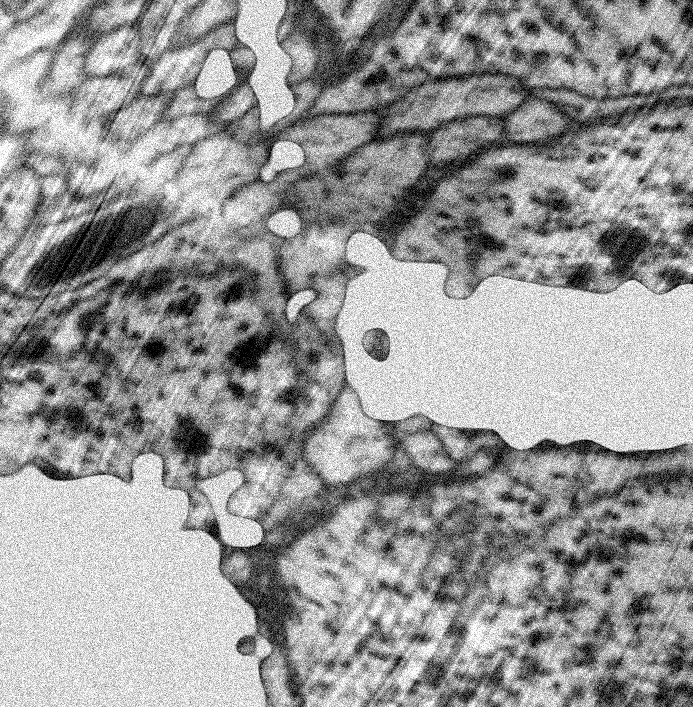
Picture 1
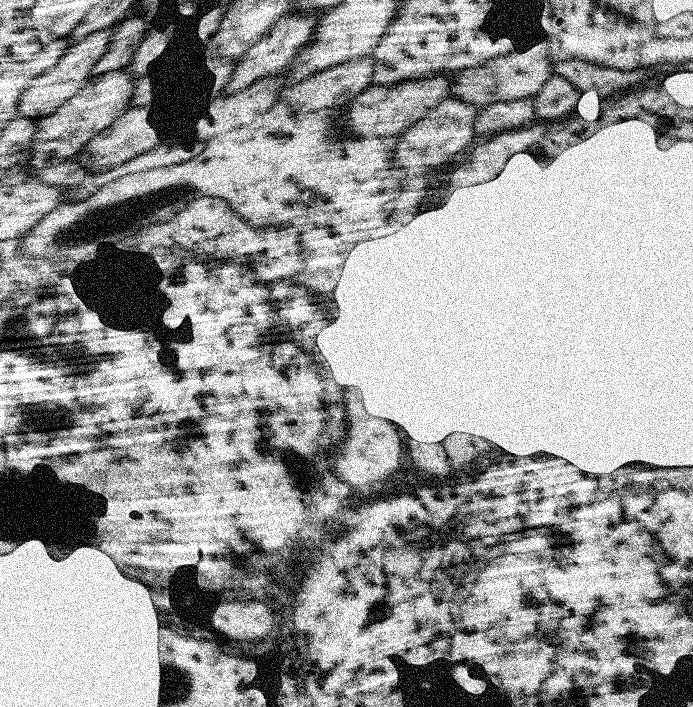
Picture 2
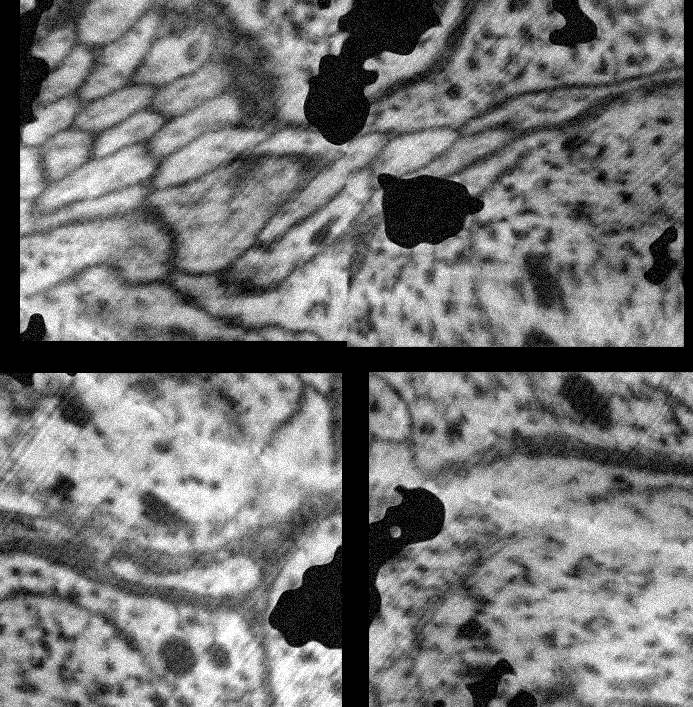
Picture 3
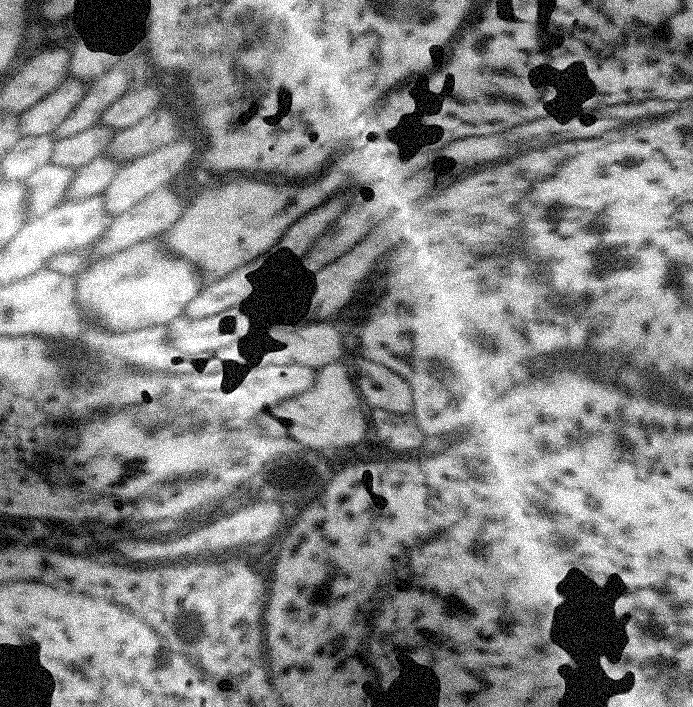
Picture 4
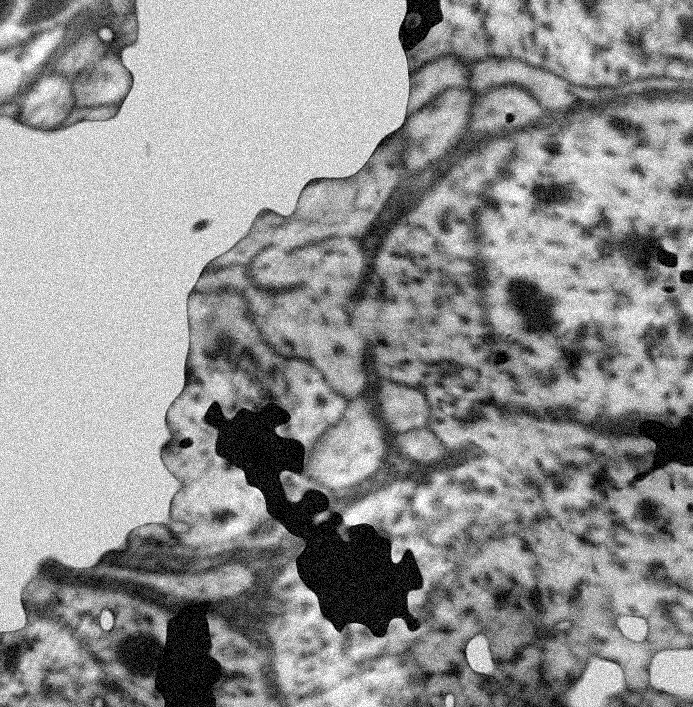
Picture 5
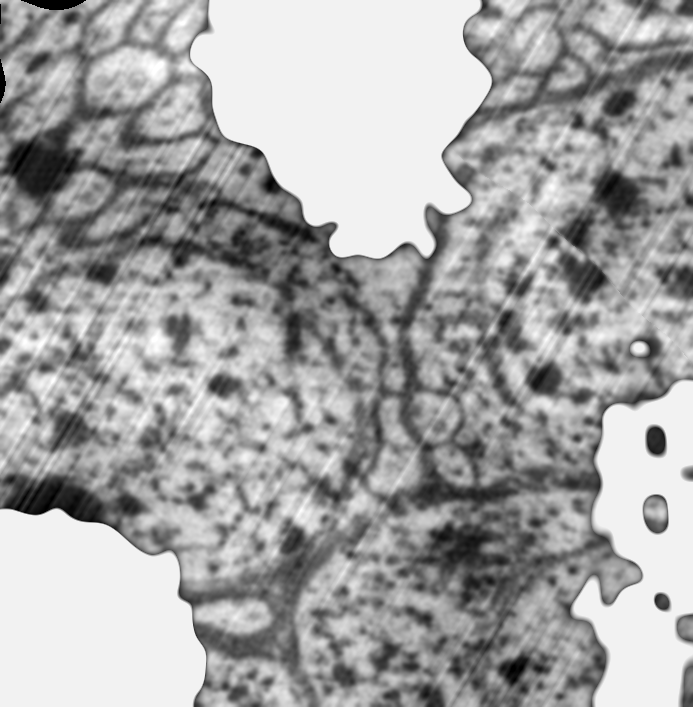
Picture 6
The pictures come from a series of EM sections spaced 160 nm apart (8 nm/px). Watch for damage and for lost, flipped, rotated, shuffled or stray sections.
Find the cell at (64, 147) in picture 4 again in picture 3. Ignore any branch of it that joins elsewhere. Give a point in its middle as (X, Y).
(101, 116)

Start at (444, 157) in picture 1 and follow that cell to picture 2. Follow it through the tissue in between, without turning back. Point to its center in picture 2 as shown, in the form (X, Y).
(503, 116)

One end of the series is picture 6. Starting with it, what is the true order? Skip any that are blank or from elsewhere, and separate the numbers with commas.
6, 2, 1, 5, 3, 4

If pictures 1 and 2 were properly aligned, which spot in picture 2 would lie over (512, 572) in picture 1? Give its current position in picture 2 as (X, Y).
(487, 558)

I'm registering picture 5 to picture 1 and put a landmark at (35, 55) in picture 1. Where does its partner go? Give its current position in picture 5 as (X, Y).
(36, 68)

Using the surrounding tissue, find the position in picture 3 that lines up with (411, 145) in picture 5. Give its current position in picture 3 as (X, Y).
(411, 155)

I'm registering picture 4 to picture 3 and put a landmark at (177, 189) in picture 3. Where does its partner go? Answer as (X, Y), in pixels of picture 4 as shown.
(160, 224)

